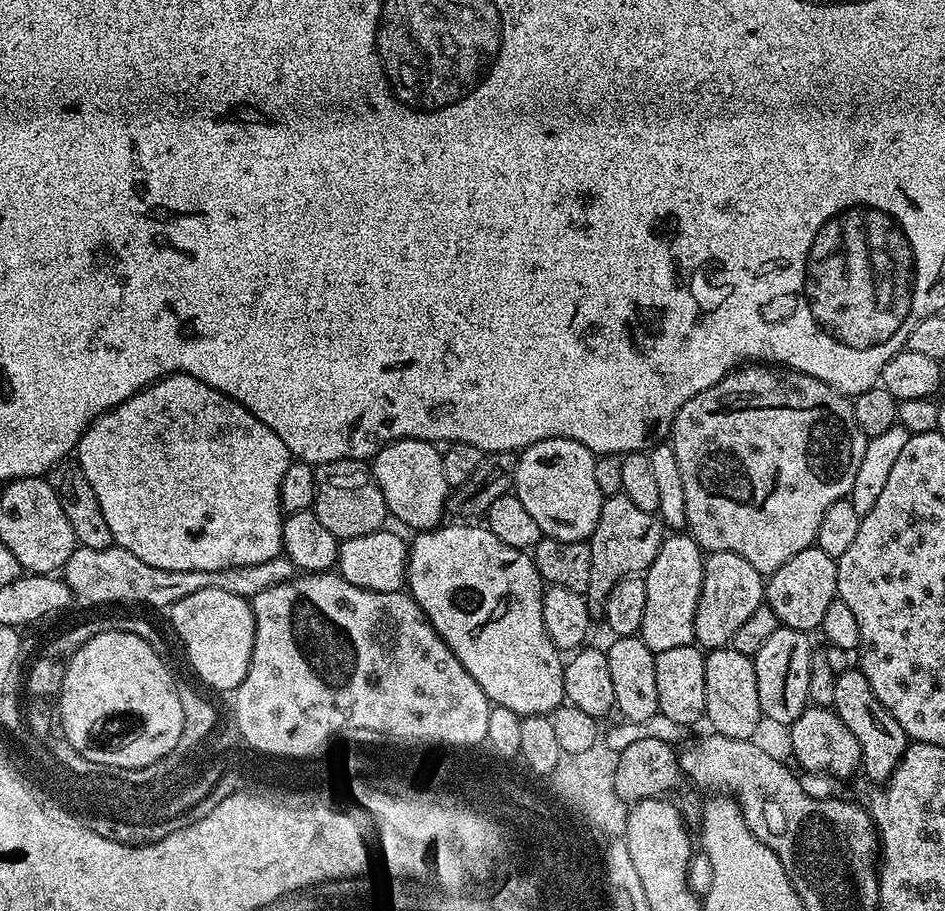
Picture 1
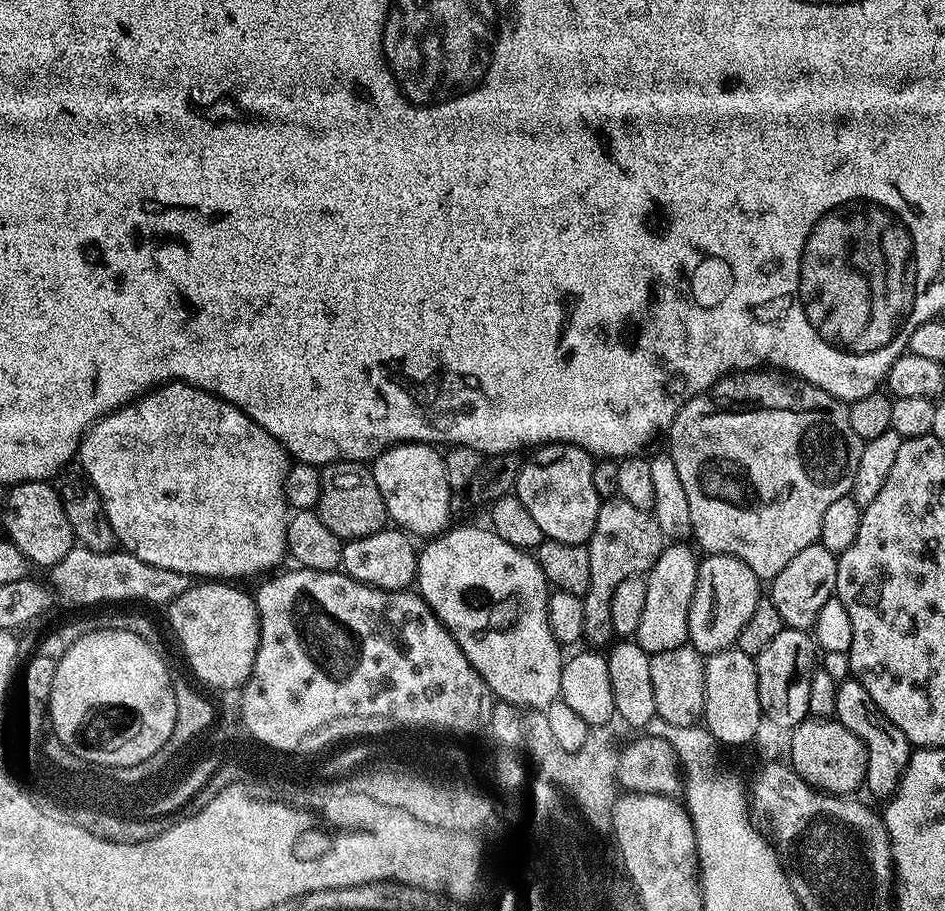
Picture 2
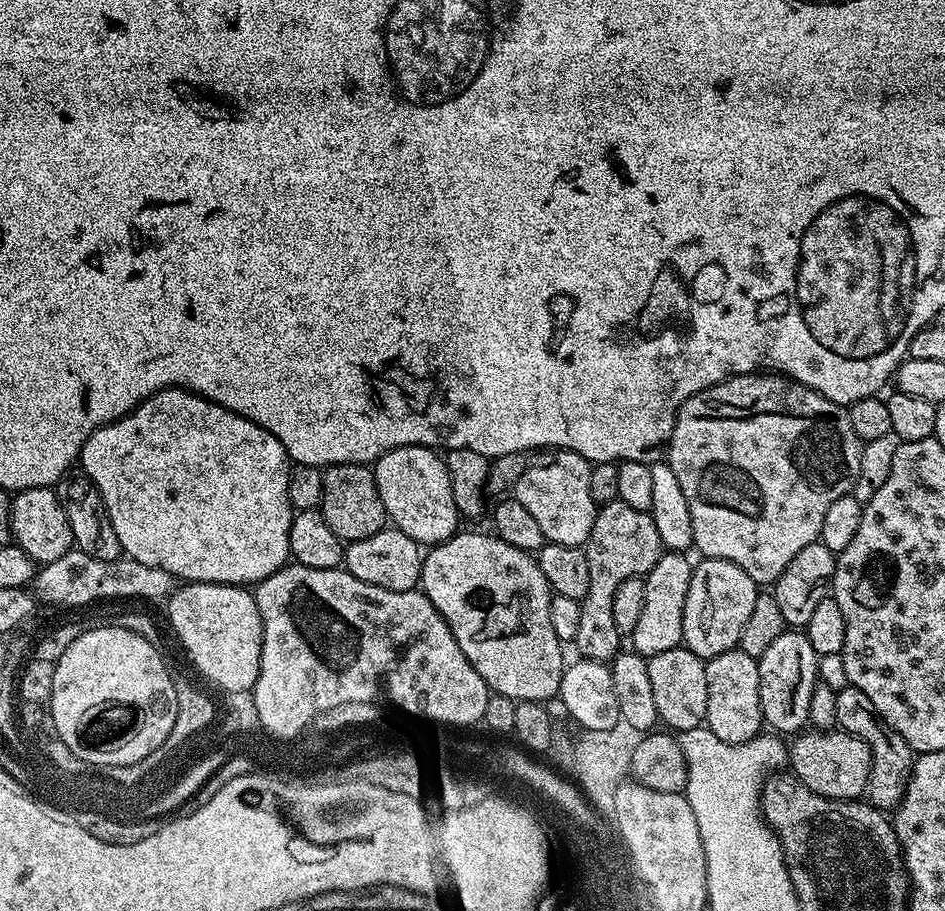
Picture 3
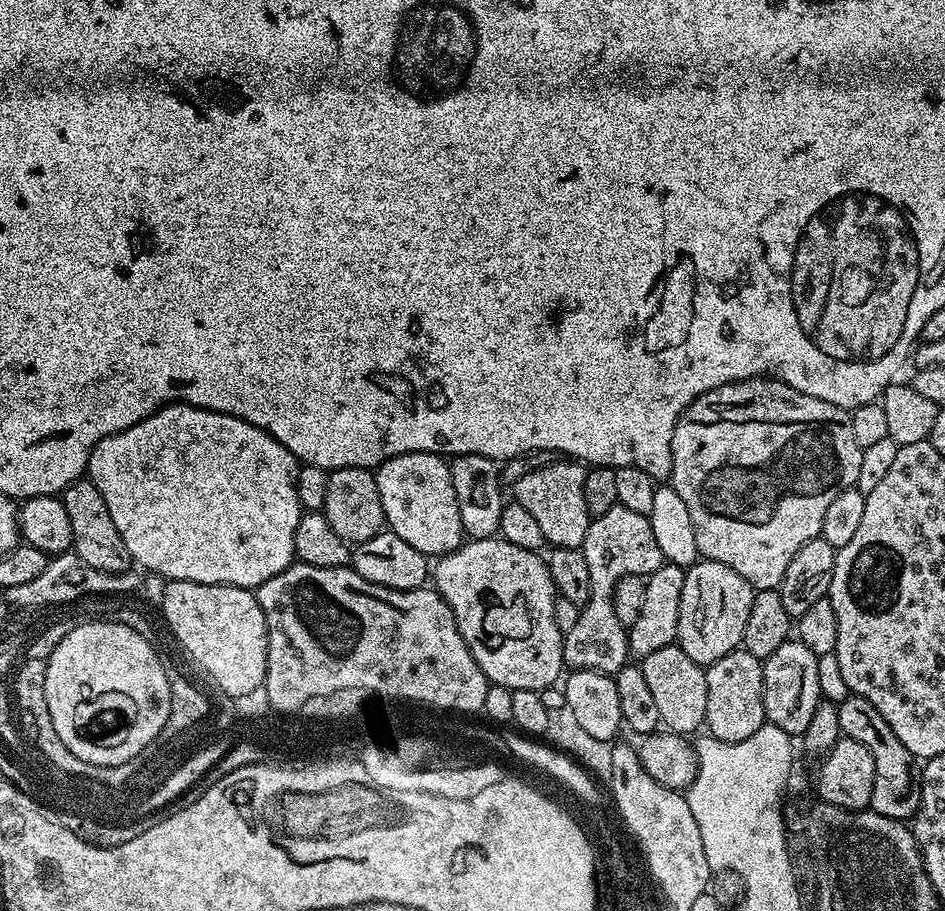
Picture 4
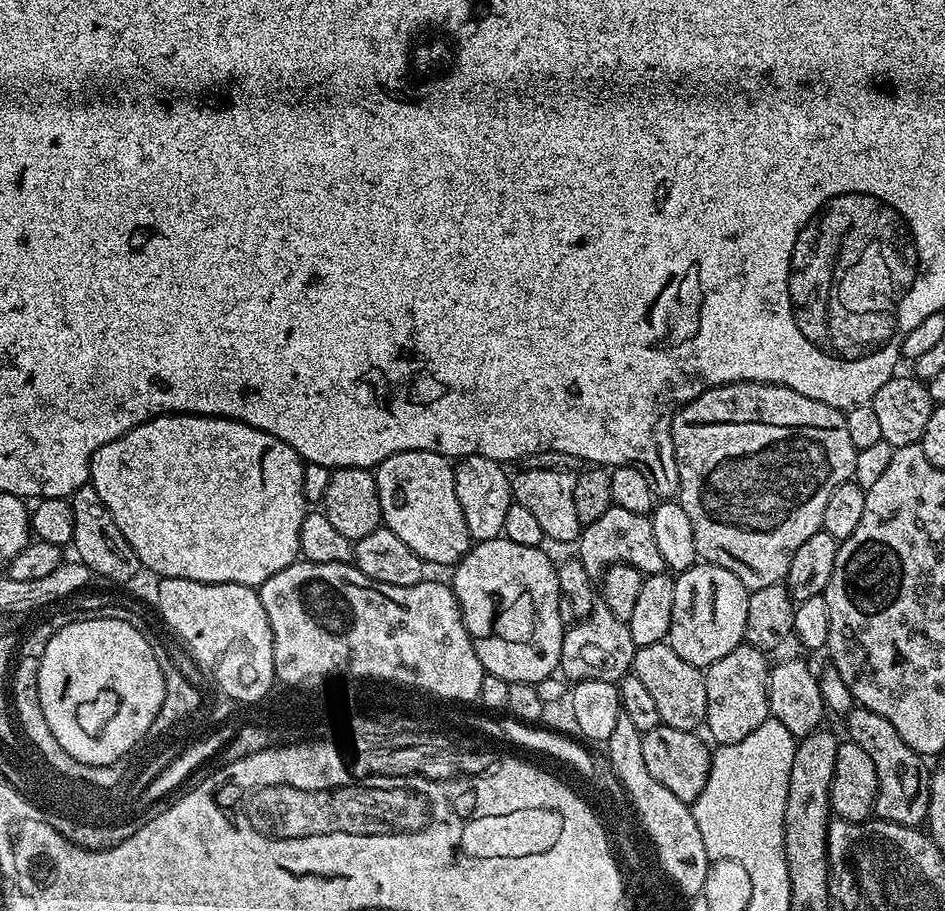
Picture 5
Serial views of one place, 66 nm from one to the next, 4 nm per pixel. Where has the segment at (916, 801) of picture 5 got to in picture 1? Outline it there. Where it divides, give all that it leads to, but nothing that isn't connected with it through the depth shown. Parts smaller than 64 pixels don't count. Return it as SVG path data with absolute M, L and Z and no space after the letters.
M852 666L839 673L834 682L834 698L836 699L834 710L838 718L858 738L860 747L860 768L872 780L886 782L891 778L892 772L898 766L900 759L904 757L904 752L910 743L908 735L894 722L890 710L878 702L874 694L874 689L870 687L870 682L866 682L866 674L862 674L859 667Z

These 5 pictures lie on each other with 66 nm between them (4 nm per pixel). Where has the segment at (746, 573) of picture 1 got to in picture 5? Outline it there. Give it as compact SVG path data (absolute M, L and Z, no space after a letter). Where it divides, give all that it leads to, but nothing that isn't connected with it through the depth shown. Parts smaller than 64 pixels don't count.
M698 562L675 577L674 614L670 614L667 643L686 662L701 670L743 643L749 589L730 570Z

